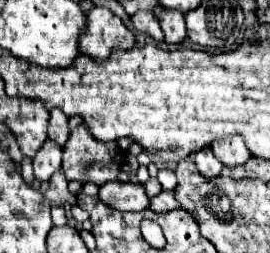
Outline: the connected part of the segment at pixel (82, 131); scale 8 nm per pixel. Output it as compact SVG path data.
M81 123L71 135L69 135L69 141L65 143L63 147L63 173L69 181L81 181L81 183L95 183L95 185L103 185L107 181L115 181L117 175L121 173L121 167L125 163L125 153L119 151L119 145L117 141L111 141L111 143L103 143L103 141L97 141L89 131L87 131L87 125Z

